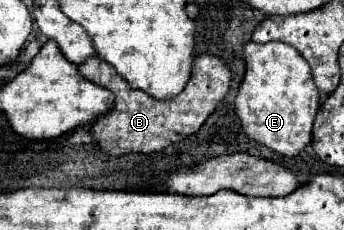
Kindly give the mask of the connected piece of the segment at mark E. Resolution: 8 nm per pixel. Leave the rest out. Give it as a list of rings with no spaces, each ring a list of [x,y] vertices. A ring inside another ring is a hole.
[[[282,42],[244,46],[246,74],[234,100],[236,114],[248,138],[284,156],[298,156],[312,140],[312,124],[320,108],[320,92],[302,54]]]

